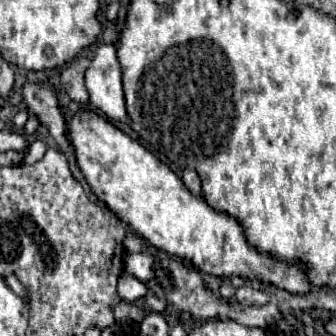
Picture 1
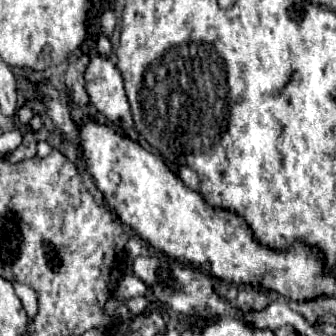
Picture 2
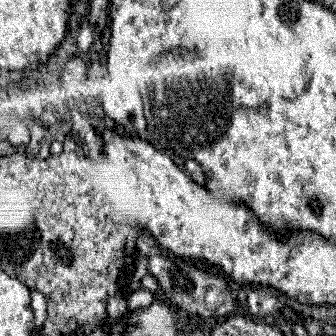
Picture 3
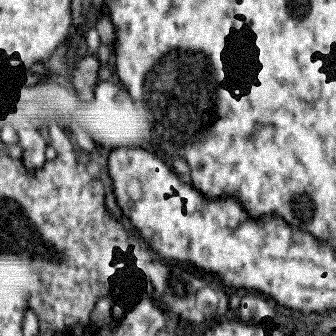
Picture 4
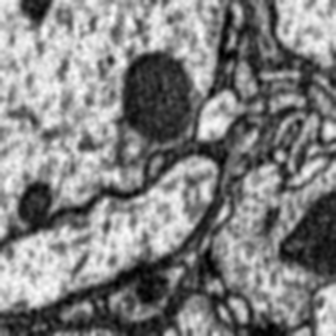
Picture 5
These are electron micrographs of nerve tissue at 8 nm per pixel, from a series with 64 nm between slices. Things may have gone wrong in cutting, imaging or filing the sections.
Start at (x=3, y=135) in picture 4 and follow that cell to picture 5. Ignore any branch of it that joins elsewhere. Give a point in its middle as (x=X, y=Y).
(x=329, y=130)

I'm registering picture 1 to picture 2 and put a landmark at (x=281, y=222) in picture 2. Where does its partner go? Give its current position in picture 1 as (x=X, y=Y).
(x=281, y=222)

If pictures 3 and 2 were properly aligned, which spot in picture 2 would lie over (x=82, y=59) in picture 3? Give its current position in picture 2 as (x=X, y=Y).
(x=91, y=56)

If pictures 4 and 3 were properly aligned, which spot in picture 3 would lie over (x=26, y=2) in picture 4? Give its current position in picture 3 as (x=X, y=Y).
(x=17, y=5)

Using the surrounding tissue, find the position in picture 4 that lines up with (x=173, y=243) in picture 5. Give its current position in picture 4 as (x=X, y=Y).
(x=162, y=243)

